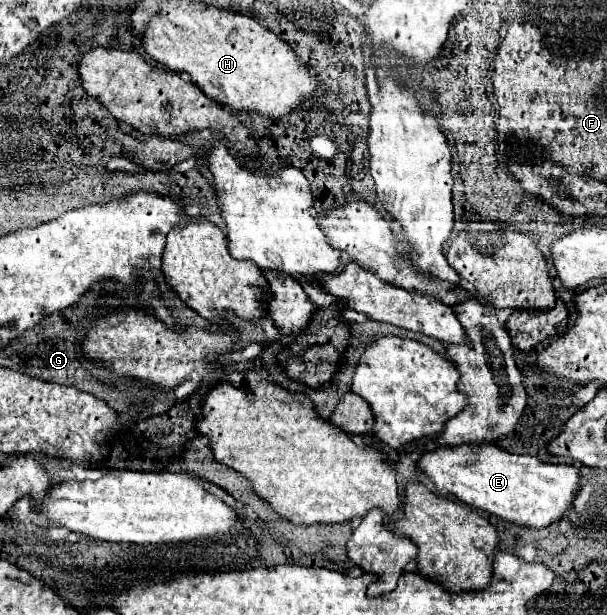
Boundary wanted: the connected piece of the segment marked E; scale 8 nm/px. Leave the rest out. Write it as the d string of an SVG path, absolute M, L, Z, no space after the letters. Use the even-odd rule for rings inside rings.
M497 445L439 447L419 459L419 467L437 489L445 489L463 503L523 527L549 527L563 519L579 493L579 469L561 463L543 463L533 455L515 455Z

